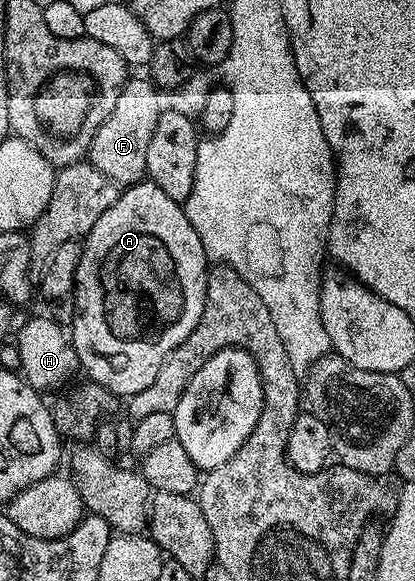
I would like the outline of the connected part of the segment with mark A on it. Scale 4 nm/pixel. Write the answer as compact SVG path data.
M142 180L124 187L121 194L95 220L95 228L83 239L77 269L75 313L71 341L78 354L80 369L116 396L132 396L143 392L167 356L199 324L207 292L207 259L195 228L185 215L185 207L171 200L163 188Z

